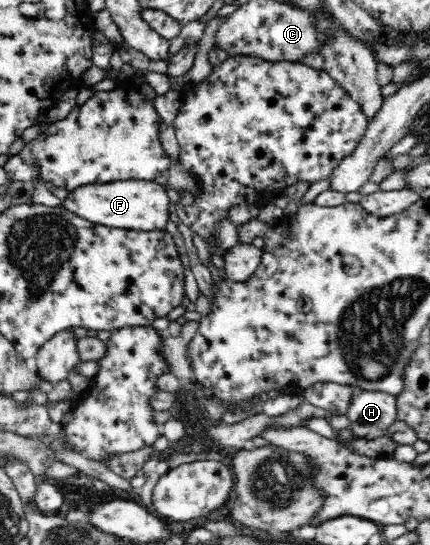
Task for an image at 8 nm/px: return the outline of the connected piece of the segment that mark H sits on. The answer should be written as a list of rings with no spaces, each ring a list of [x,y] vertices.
[[[356,388],[346,410],[355,436],[376,439],[386,435],[386,428],[396,421],[396,397],[380,391]]]

